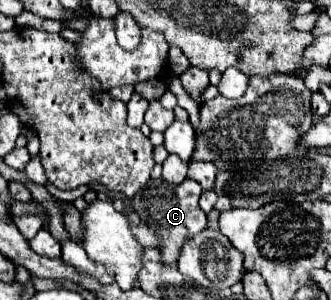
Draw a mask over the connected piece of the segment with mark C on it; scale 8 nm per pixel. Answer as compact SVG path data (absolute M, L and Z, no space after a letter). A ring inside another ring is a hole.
M150 179L148 185L144 187L142 193L142 219L146 219L150 223L150 227L154 227L154 231L162 236L162 261L176 265L178 259L178 251L182 247L182 243L186 241L186 237L192 237L194 233L202 231L206 227L206 215L204 211L198 207L198 197L202 193L202 187L198 181L186 179L178 185L166 183L162 179ZM170 191L170 193L168 193Z

